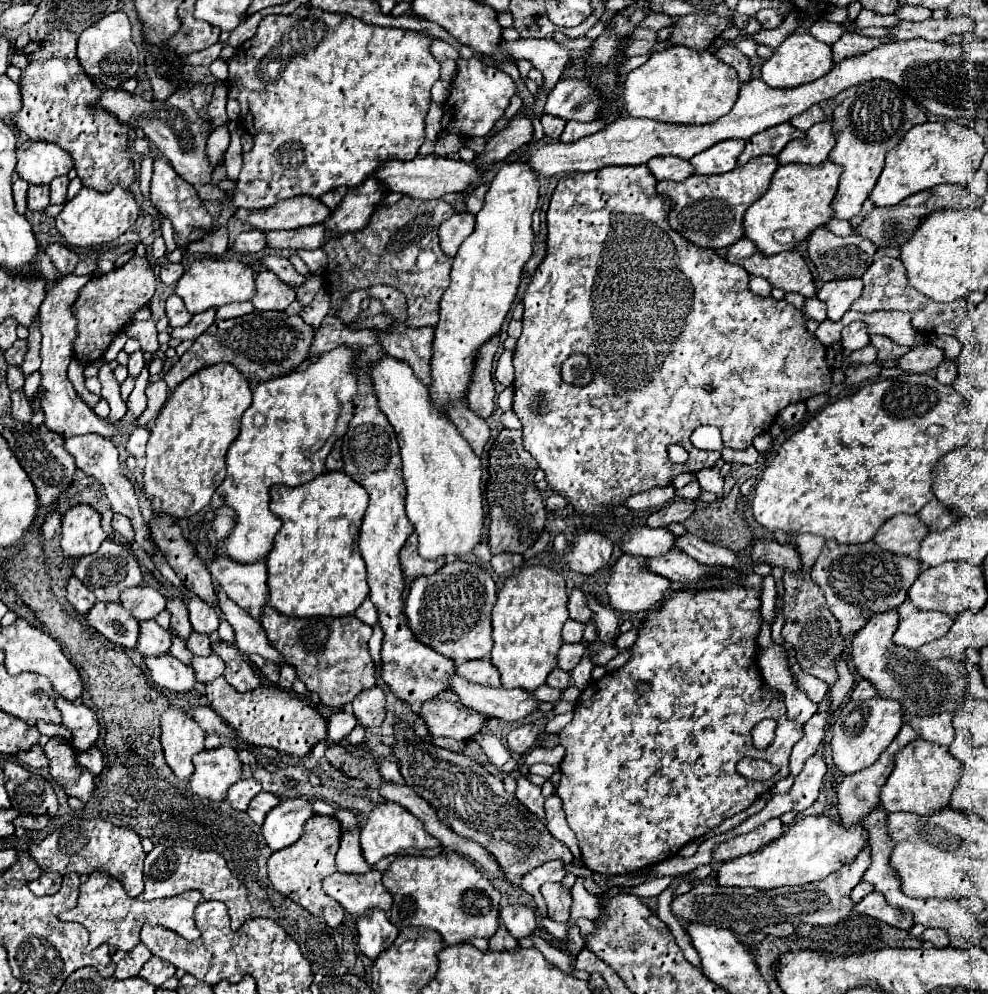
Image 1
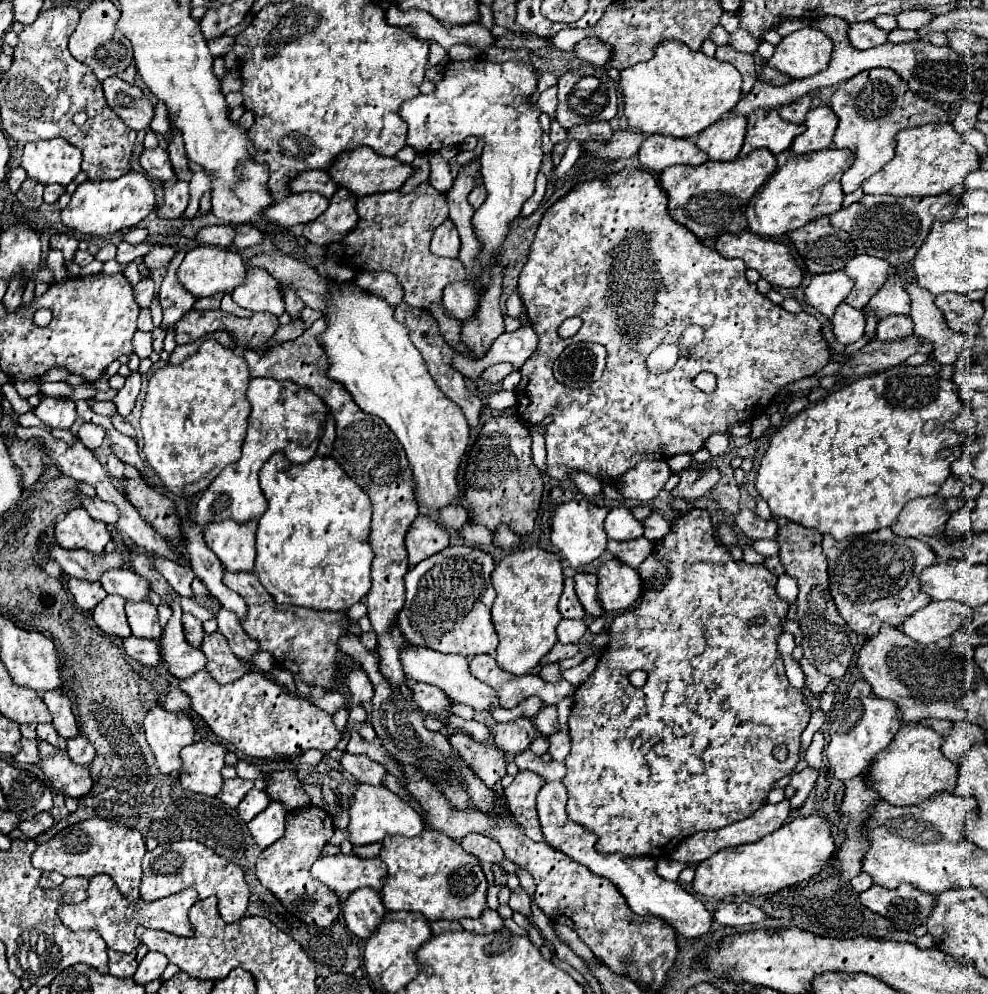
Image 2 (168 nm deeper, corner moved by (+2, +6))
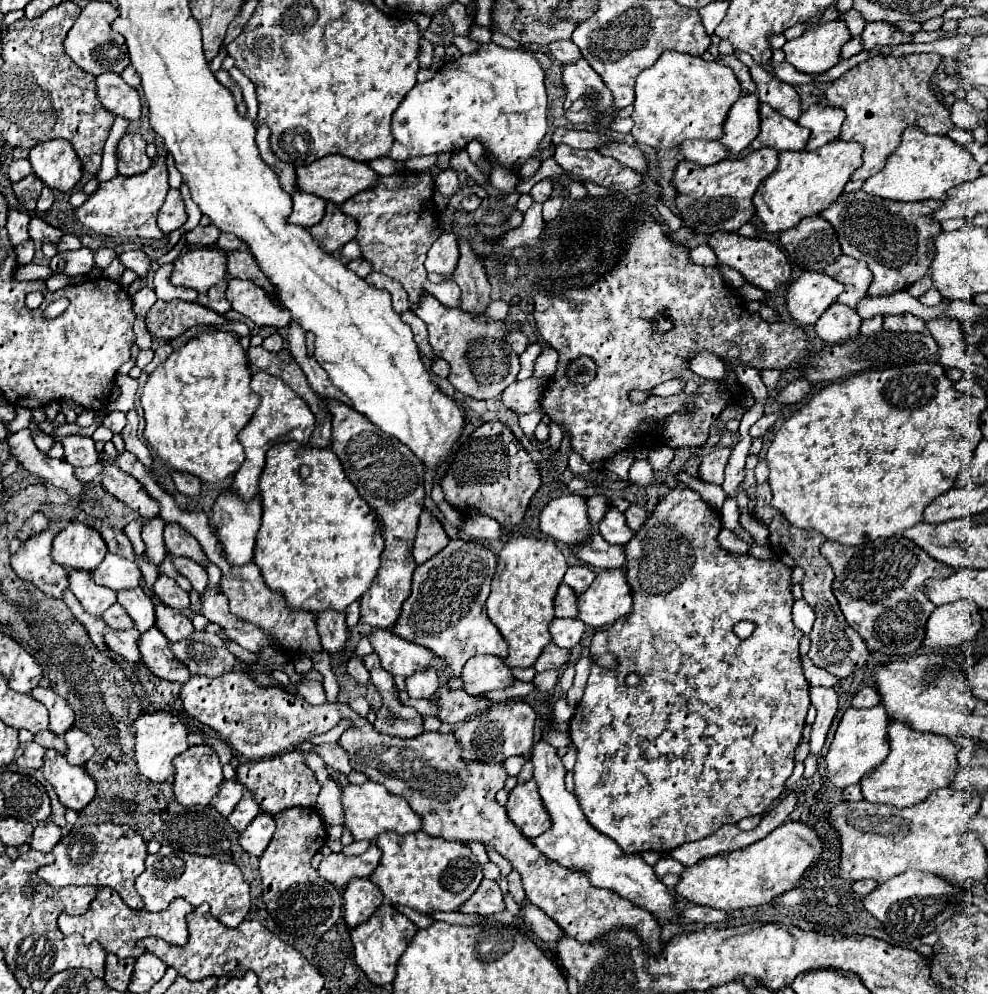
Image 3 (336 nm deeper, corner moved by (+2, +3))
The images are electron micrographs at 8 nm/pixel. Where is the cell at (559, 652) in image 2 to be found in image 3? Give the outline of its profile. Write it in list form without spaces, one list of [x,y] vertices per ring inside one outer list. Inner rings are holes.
[[[550,643],[548,647],[544,647],[544,651],[542,651],[542,655],[538,657],[534,669],[536,669],[538,673],[542,673],[542,671],[546,671],[546,669],[560,669],[560,667],[564,667],[568,661],[570,661],[570,651],[568,651],[568,649],[562,649],[562,647],[556,647],[554,643]]]

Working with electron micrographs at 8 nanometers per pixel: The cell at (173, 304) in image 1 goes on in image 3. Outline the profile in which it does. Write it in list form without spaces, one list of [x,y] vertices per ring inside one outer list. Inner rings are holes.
[[[166,263],[162,265],[156,275],[154,275],[154,291],[158,295],[158,299],[162,301],[174,301],[174,299],[182,299],[182,301],[196,301],[198,291],[196,289],[184,289],[184,287],[176,287],[170,283],[170,275],[174,271],[174,263]]]

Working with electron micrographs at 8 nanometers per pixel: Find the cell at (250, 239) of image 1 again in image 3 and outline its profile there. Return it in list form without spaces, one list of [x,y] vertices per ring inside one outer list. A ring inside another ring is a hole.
[[[198,225],[196,229],[192,229],[188,235],[186,235],[186,241],[188,245],[192,247],[214,247],[218,237],[220,237],[220,229],[216,225],[208,225],[208,227],[202,227]]]

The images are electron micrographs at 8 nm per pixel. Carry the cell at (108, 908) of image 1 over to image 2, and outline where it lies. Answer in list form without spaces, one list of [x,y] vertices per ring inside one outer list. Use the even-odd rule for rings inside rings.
[[[94,876],[90,878],[90,886],[88,886],[88,898],[84,902],[80,902],[78,906],[60,906],[58,908],[58,916],[62,920],[62,924],[70,930],[96,930],[100,932],[100,936],[104,938],[104,942],[108,944],[108,948],[122,952],[122,954],[130,954],[136,946],[138,946],[138,938],[136,938],[136,928],[144,926],[144,928],[156,928],[156,930],[164,930],[176,936],[184,936],[190,938],[194,928],[188,920],[188,910],[190,906],[196,902],[196,890],[192,888],[184,888],[178,894],[172,894],[164,900],[156,900],[156,902],[128,902],[124,900],[124,896],[120,896],[120,890],[116,888],[114,880],[110,876]]]

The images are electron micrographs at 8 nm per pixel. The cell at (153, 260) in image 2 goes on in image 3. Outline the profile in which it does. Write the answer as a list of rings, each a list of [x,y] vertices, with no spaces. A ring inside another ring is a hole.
[[[138,249],[138,251],[126,251],[126,253],[120,253],[120,261],[124,263],[124,267],[132,269],[136,275],[140,277],[146,277],[150,273],[150,267],[152,267],[152,261],[150,257]]]

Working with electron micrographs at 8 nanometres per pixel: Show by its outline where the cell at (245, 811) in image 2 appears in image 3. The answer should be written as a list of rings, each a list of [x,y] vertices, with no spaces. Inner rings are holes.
[[[244,797],[236,809],[228,815],[228,821],[230,825],[236,829],[236,831],[244,831],[244,827],[248,823],[252,823],[252,819],[260,813],[260,805],[252,799],[252,797]]]

